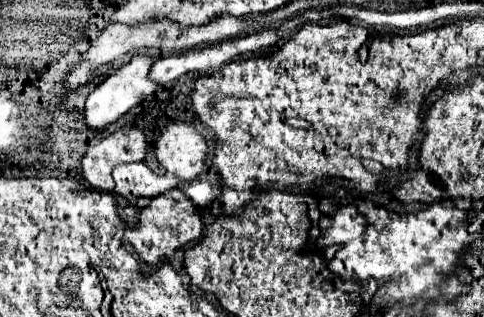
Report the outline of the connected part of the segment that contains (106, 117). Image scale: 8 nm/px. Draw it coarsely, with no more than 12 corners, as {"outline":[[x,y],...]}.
{"outline":[[152,57],[106,77],[86,99],[84,121],[102,131],[156,91]]}

